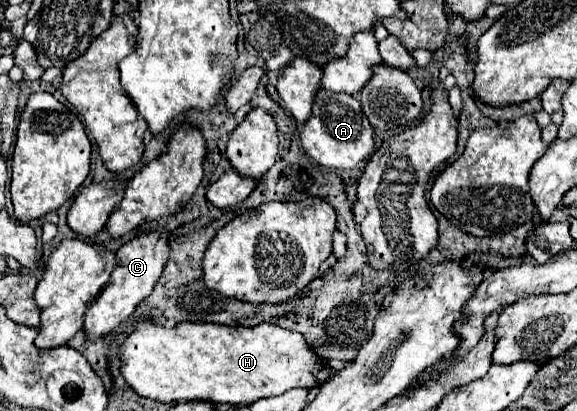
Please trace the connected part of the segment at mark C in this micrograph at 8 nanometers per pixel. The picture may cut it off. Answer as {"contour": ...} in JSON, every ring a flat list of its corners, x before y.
{"contour":[[153,231,153,233,147,233,143,237,131,239,129,243,125,243,117,251,117,267,111,273,111,281,101,291,101,295,87,307,87,313,85,313,83,331,85,331,85,337,89,341,97,341,97,339,113,333,113,329,119,327,123,321,127,321,133,315,133,311,137,309,137,305,143,299,147,299,147,295,153,293,153,287,159,281,163,265,169,257,167,235,169,233]]}

